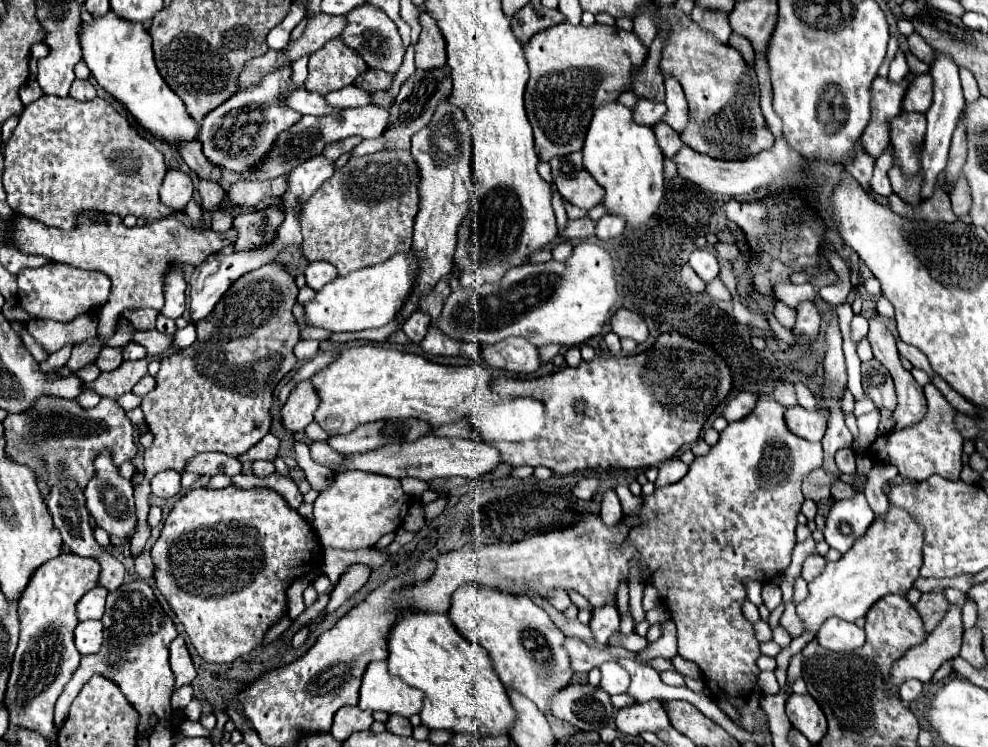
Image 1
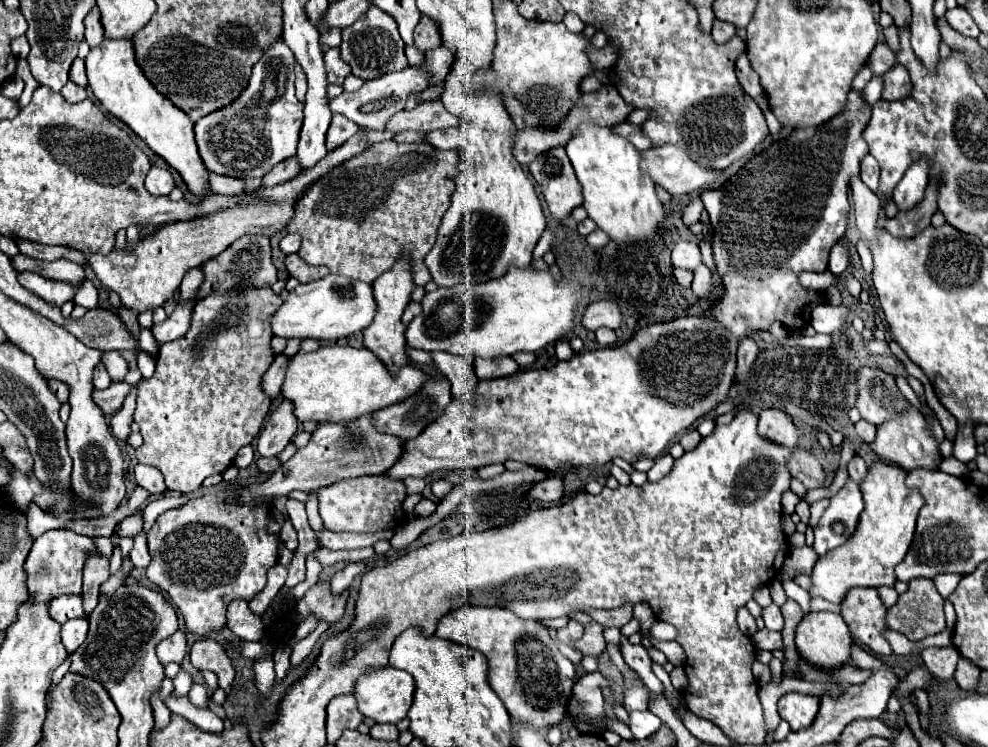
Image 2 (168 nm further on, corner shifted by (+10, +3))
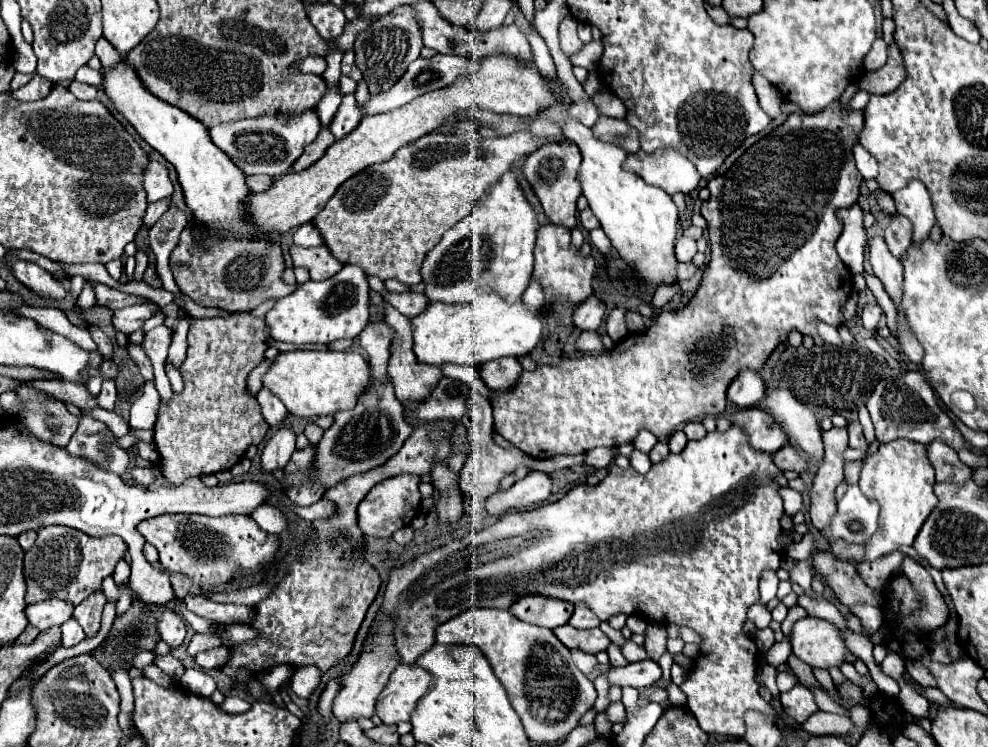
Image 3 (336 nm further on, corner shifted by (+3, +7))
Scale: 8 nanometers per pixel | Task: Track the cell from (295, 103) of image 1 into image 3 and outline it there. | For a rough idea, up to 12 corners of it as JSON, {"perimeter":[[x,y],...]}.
{"perimeter":[[455,54],[417,58],[363,116],[391,112],[467,76],[475,62]]}

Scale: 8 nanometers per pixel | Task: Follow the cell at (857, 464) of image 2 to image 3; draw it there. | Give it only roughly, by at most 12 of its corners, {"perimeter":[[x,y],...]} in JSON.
{"perimeter":[[849,422],[849,448],[867,454],[869,444],[859,422]]}

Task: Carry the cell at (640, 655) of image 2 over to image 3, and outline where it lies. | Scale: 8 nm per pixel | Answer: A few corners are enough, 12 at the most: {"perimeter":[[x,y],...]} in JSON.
{"perimeter":[[671,683],[668,699],[674,706],[685,707],[687,698],[679,686]]}

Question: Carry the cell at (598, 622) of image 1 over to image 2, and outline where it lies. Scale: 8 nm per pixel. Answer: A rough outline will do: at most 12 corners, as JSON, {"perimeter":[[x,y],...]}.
{"perimeter":[[592,622],[576,640],[584,656],[600,656],[606,650],[602,626]]}

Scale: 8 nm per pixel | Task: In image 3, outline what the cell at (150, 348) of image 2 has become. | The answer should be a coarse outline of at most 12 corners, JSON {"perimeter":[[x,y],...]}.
{"perimeter":[[165,363],[165,371],[174,392],[183,390],[182,376],[173,365]]}

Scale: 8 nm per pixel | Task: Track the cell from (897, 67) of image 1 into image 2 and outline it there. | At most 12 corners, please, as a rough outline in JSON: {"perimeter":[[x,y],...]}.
{"perimeter":[[874,76],[862,90],[862,98],[868,104],[880,100],[882,78]]}

